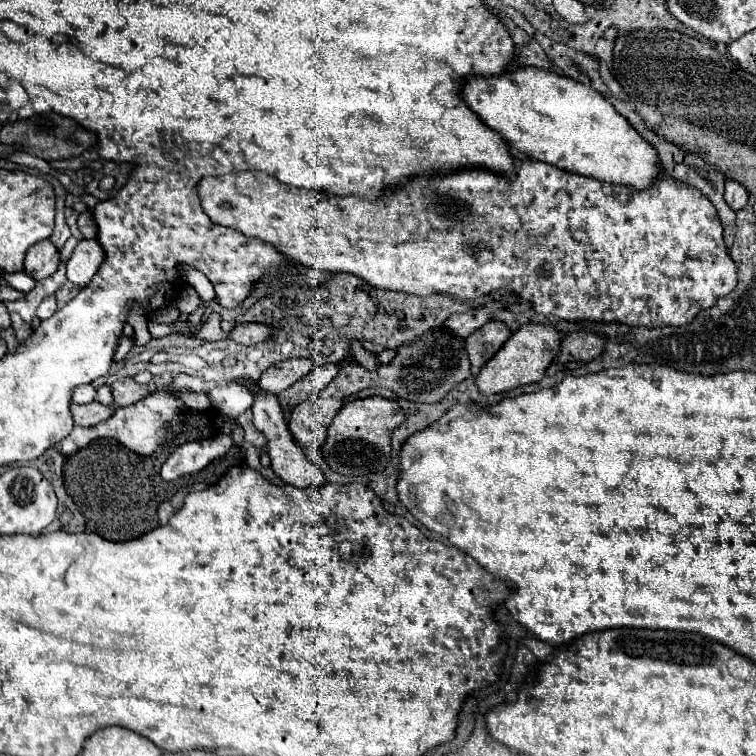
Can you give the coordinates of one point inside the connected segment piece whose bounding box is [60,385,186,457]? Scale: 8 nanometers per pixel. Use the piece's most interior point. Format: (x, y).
(145, 426)

